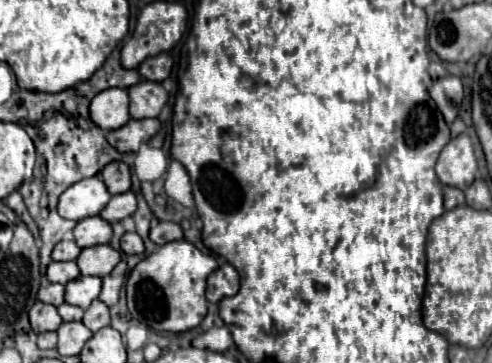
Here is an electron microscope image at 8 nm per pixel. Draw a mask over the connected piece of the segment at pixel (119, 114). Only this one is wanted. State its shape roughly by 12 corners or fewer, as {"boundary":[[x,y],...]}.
{"boundary":[[106,89],[90,103],[92,121],[120,129],[130,121],[128,91]]}

